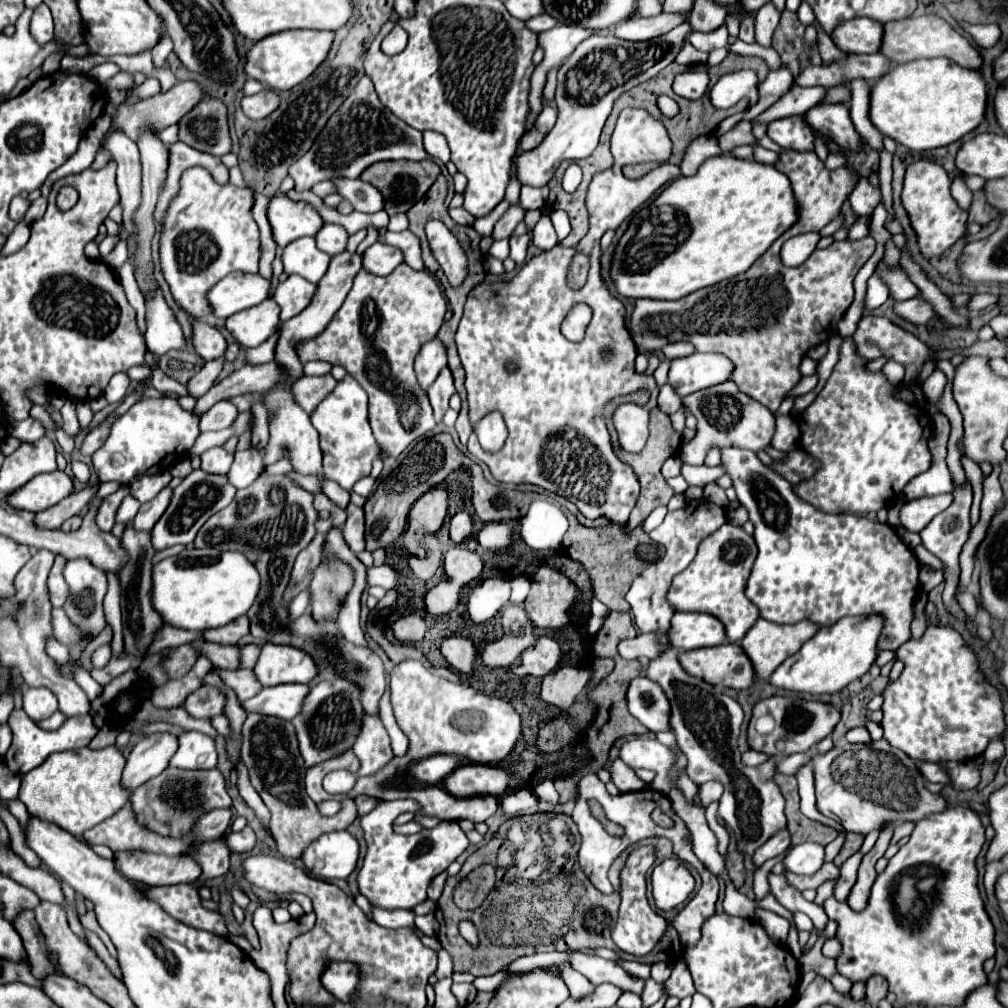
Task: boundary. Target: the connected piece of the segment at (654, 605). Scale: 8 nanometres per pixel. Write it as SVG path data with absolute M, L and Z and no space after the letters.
M697 499L691 501L687 507L677 509L677 511L669 511L665 515L665 521L653 529L649 533L649 537L657 543L661 543L665 547L665 555L649 567L633 581L631 589L627 591L627 603L631 605L631 615L635 625L639 627L641 633L655 633L655 635L663 635L669 629L669 621L673 617L673 607L667 603L665 593L671 585L671 579L681 573L697 555L697 547L699 543L711 535L713 531L717 531L723 523L727 523L727 513L723 507L705 501L705 499Z

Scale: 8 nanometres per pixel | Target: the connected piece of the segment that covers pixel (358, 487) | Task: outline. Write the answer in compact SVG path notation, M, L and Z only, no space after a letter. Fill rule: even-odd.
M363 477L363 479L359 479L359 481L353 485L353 491L359 493L359 495L365 495L365 497L369 497L374 489L375 479L373 479L373 477Z

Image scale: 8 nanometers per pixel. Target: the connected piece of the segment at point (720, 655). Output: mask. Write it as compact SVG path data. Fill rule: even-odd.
M721 643L679 653L681 667L711 685L725 685L731 689L747 689L753 685L753 665L743 649L735 643Z

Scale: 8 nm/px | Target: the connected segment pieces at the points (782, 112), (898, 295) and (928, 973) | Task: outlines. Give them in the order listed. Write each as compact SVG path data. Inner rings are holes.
M793 85L787 95L783 95L773 107L769 107L765 113L755 117L753 121L771 123L775 119L803 115L805 111L809 111L809 107L815 107L825 97L825 93L827 93L827 89L823 89L823 87L799 87L799 85Z
M881 259L879 265L877 265L877 273L879 273L881 281L887 285L889 295L891 295L895 301L907 301L907 299L913 299L913 297L919 295L919 289L917 289L915 283L907 277L907 273L903 271L901 265L889 267L889 265Z
M947 807L941 813L933 813L921 819L909 843L903 845L891 859L883 873L877 875L871 899L865 911L855 913L847 903L829 897L823 907L829 919L839 923L837 939L843 945L843 953L837 959L837 971L849 981L867 981L871 975L879 973L889 979L889 991L897 995L899 1003L923 1003L923 1005L963 1005L965 999L979 987L987 983L983 971L983 961L995 955L993 945L993 923L985 913L983 899L977 887L977 857L985 843L985 827L977 811L969 807ZM917 875L917 897L911 909L899 905L899 885L903 879L915 879Z

